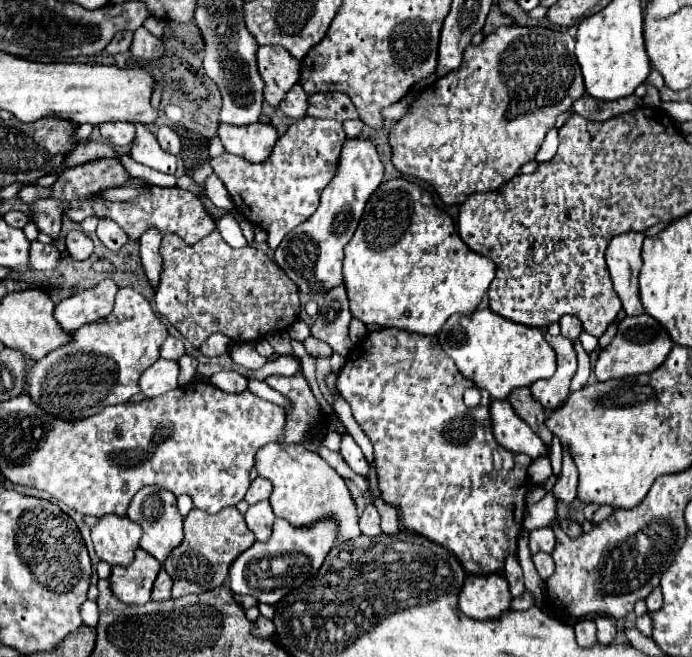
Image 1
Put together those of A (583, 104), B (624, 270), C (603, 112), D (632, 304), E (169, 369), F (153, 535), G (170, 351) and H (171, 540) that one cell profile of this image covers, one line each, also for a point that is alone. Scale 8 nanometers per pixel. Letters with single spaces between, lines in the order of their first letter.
A C
B D
E
F H
G

